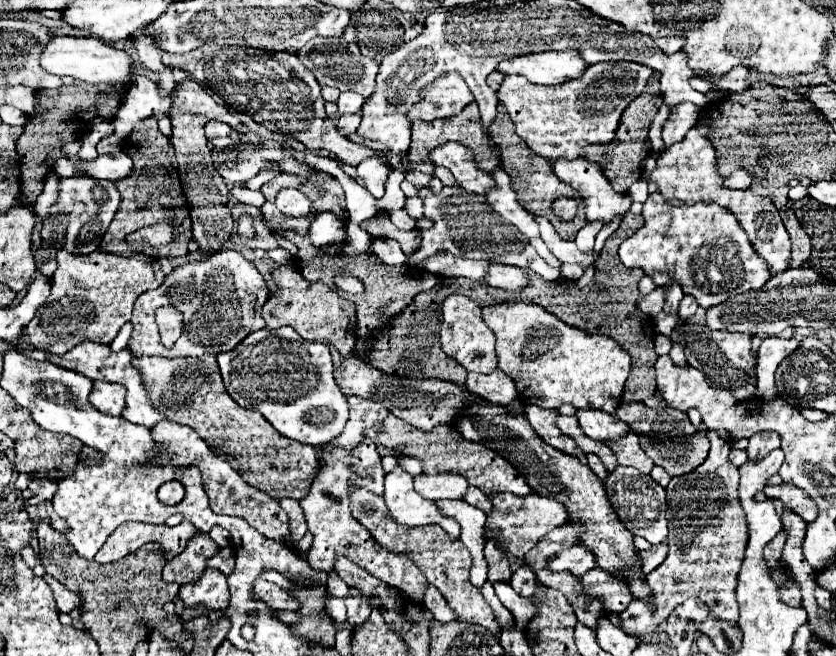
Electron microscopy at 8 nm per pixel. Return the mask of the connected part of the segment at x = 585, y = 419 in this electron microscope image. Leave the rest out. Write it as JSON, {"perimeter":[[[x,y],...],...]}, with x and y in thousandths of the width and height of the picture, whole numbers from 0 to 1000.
{"perimeter":[[[691,623],[689,627],[691,648],[699,657],[701,666],[713,669],[713,672],[734,672],[742,669],[744,663],[751,663],[754,654],[749,645],[744,645],[739,636],[722,630],[722,627],[711,627],[711,623]]]}

